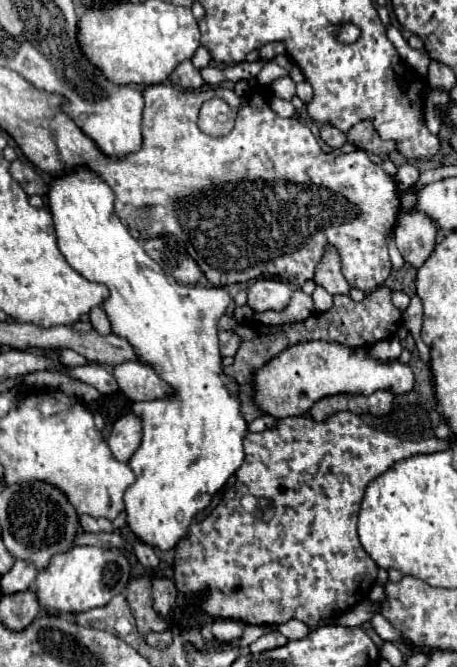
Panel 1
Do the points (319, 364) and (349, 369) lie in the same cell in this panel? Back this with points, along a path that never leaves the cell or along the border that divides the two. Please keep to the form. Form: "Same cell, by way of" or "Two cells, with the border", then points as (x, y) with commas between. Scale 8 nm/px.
Same cell, by way of (330, 376)

